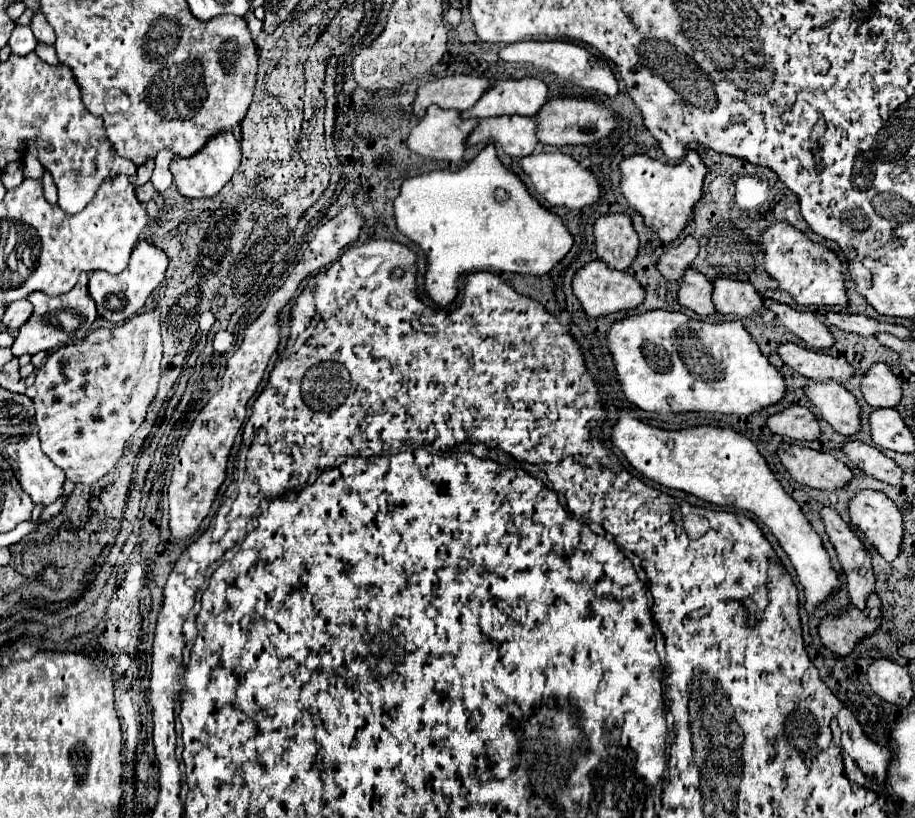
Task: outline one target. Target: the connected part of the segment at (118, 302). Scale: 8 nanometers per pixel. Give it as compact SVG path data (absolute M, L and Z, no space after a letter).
M141 240L133 248L129 266L123 272L115 274L115 276L109 274L109 272L101 272L101 270L91 272L89 274L89 294L91 294L91 298L97 304L97 314L101 318L113 322L113 324L127 320L131 314L135 314L145 304L145 300L149 298L149 294L159 286L159 282L165 276L167 262L169 260L167 260L167 256L165 256L163 250L159 250L157 246Z

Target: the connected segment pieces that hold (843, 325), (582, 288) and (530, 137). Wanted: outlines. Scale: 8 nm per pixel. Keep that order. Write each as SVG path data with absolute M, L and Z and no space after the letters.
M825 312L825 322L827 324L833 324L845 332L855 332L855 334L861 334L861 336L873 336L875 332L881 332L881 330L887 330L887 332L893 332L891 324L887 322L877 322L873 318L867 318L863 314L841 314L841 312Z
M591 260L583 268L579 268L571 280L571 288L589 318L635 308L643 302L643 296L645 296L643 288L639 286L639 282L631 274L609 268L607 264L603 264L603 260Z
M497 116L481 120L467 138L467 146L479 142L499 144L503 152L513 158L533 154L539 144L539 140L535 140L535 122L525 116Z

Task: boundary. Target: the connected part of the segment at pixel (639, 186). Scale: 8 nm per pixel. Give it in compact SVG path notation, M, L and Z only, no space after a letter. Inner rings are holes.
M689 150L685 160L677 164L665 164L649 158L647 154L633 154L621 160L619 172L619 188L629 206L643 216L645 226L649 226L663 242L673 242L691 220L693 206L701 198L701 186L707 170L699 154Z

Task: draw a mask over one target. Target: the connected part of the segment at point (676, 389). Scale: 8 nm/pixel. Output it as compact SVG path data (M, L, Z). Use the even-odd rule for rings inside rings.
M649 310L615 320L605 334L609 352L613 356L617 380L627 400L649 412L721 412L721 414L753 414L765 406L779 402L785 394L785 380L775 366L759 352L741 320L733 322L705 322L701 318L687 318L683 312Z

